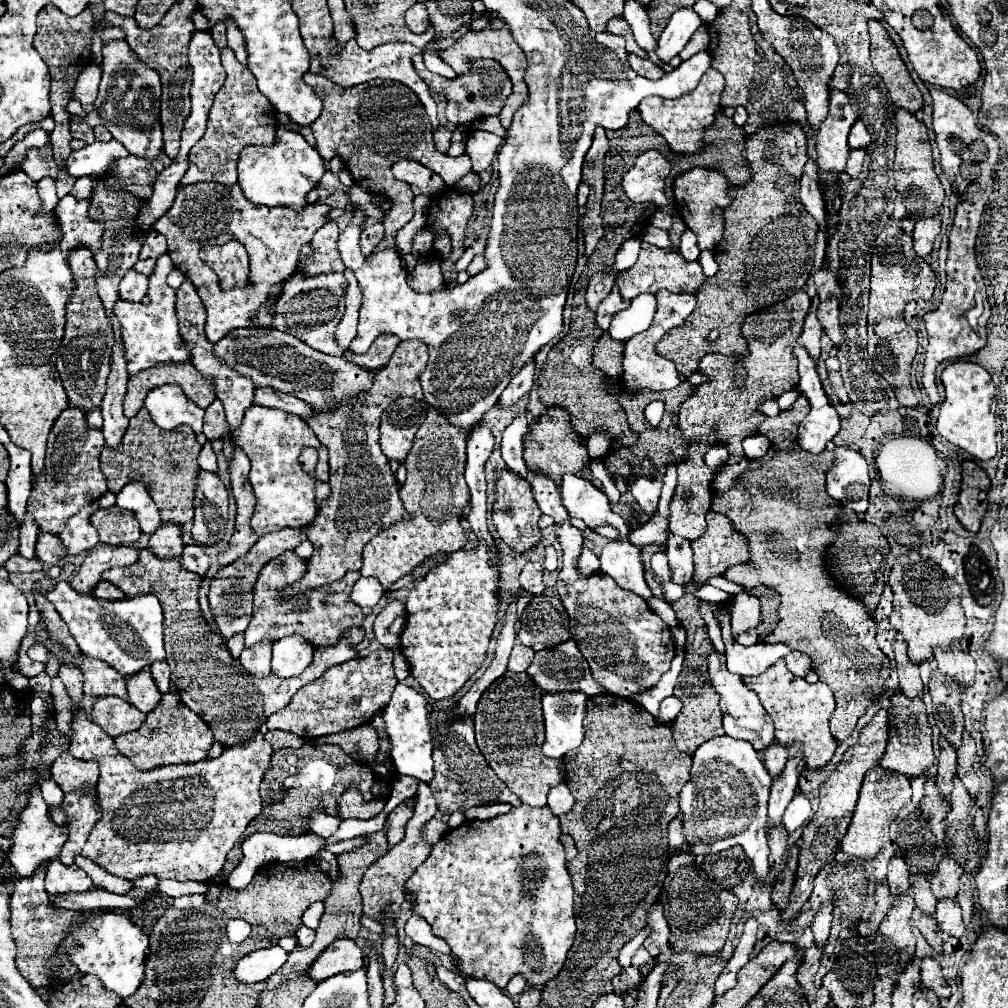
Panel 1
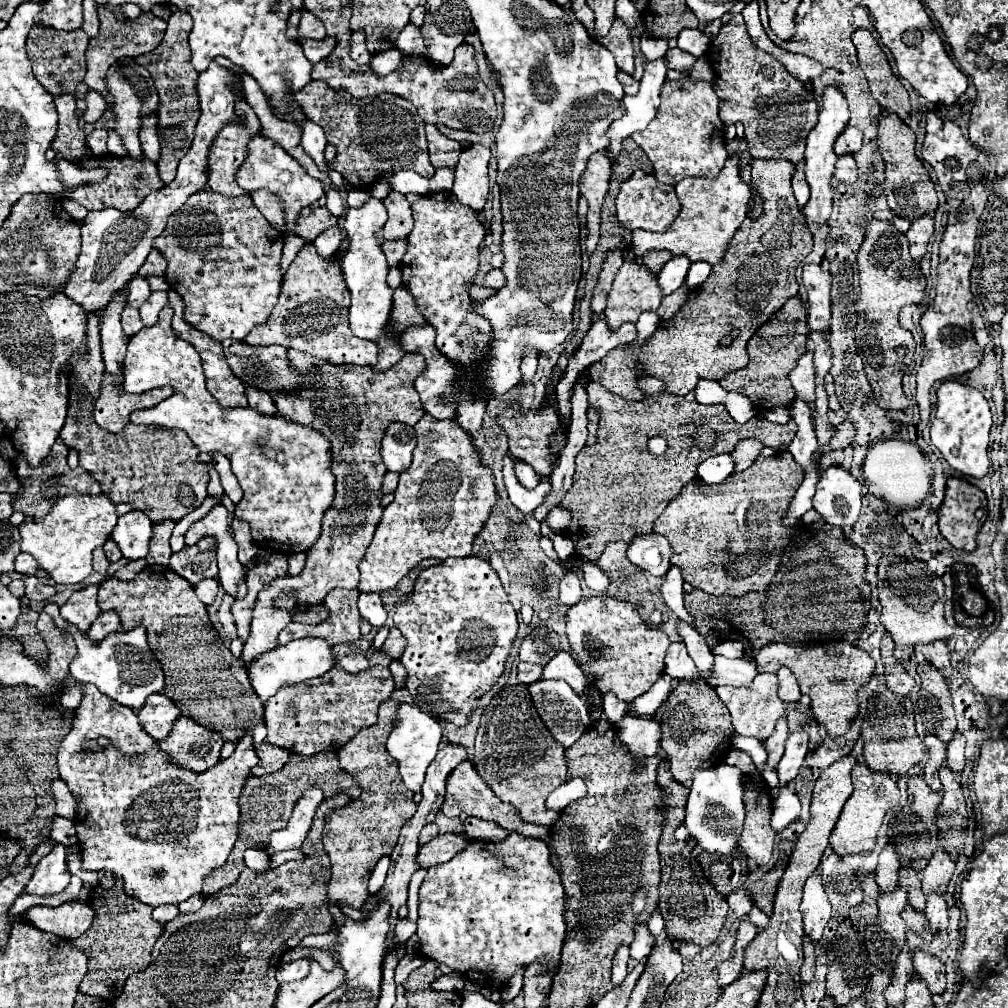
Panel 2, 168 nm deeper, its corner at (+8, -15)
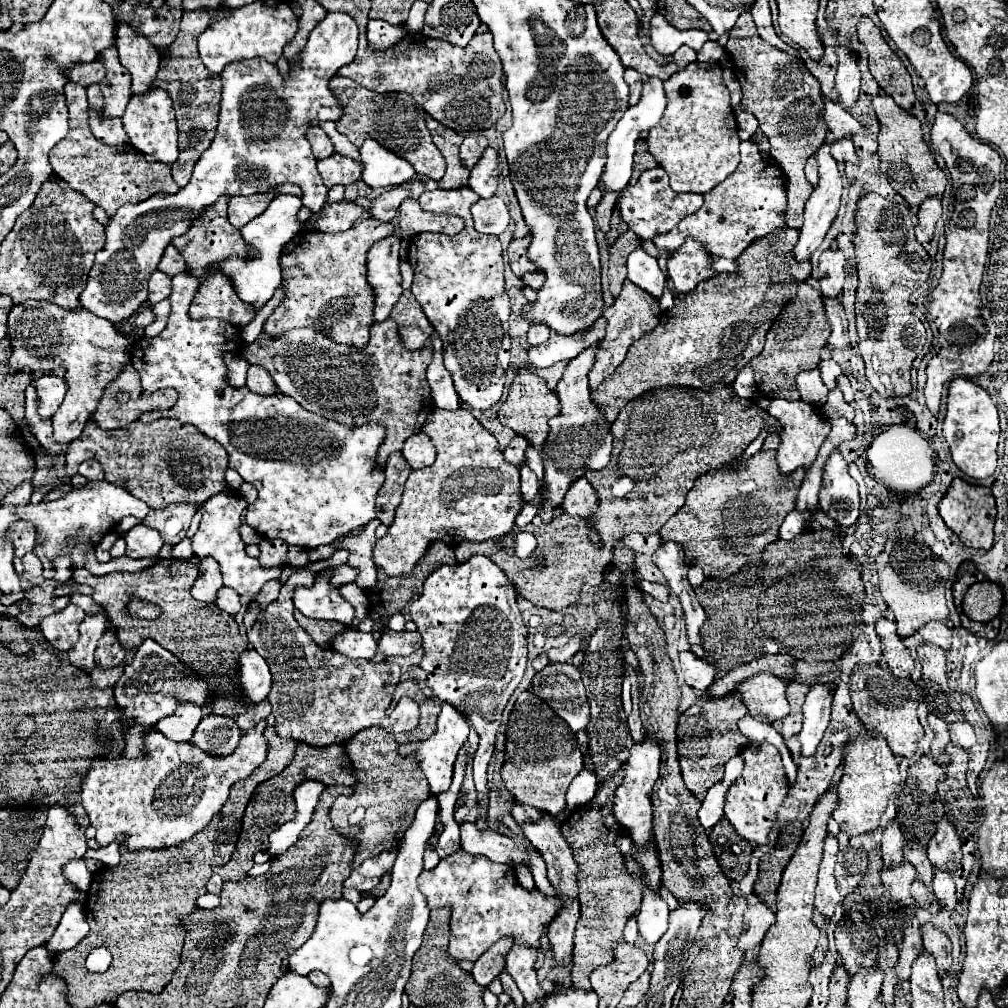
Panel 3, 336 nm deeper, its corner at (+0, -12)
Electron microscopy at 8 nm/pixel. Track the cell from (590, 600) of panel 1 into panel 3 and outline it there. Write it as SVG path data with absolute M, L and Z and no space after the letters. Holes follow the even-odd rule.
M515 435L515 437L509 441L509 445L507 445L507 449L503 451L503 455L505 455L505 459L507 459L509 463L523 467L523 465L525 465L525 449L527 449L527 439Z

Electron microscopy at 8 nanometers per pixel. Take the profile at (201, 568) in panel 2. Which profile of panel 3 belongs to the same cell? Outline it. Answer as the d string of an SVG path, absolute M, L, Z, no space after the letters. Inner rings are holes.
M211 557L199 559L199 577L191 587L191 595L197 601L213 603L217 597L217 591L221 587L223 587L221 571L219 571L219 565L215 563L215 559L211 559Z

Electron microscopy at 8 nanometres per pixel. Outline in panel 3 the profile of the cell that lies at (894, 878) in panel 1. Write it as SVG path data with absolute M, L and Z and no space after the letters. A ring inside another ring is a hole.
M891 821L883 829L883 837L881 837L881 853L885 867L895 867L903 861L901 849L903 849L903 831L897 821Z

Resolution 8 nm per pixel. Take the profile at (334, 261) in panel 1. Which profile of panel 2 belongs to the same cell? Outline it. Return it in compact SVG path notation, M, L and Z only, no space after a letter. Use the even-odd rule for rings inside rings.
M333 226L333 228L327 228L325 232L321 232L315 240L313 240L313 246L317 248L319 256L323 260L331 260L331 256L337 252L341 244L341 228L339 226Z

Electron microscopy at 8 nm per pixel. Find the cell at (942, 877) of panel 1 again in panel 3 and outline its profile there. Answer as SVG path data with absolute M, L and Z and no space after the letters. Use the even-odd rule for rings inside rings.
M943 817L939 821L935 835L931 835L931 839L927 843L927 855L929 855L931 863L939 869L955 871L959 867L959 863L961 863L961 859L959 859L961 835L947 817Z

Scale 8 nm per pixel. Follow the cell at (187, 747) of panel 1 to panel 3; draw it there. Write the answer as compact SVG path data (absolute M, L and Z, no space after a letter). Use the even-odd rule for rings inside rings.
M207 715L199 723L199 727L195 729L191 743L211 755L225 757L233 749L237 749L239 737L241 737L241 731L239 731L233 717Z

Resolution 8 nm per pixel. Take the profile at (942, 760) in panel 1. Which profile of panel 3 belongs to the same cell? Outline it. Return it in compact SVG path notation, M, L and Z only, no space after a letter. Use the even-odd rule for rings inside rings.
M933 711L928 713L928 724L931 729L924 729L924 736L919 739L918 743L933 743L928 753L930 757L933 755L936 762L942 765L945 761L946 753L945 747L947 743L951 742L949 735L949 726L941 718L939 718ZM931 752L931 754L930 754Z

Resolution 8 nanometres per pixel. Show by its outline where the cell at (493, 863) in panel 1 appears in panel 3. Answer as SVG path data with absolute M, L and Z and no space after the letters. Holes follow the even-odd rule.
M461 849L443 857L435 869L423 871L419 877L419 889L427 897L429 909L443 905L453 907L449 955L459 961L477 961L505 935L515 937L515 945L525 943L537 947L541 933L563 905L559 895L545 897L537 889L525 891L511 865L493 863L487 857L469 855Z

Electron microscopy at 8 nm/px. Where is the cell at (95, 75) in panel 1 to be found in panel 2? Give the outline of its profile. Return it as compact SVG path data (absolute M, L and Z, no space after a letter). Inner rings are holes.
M87 90L87 94L85 94L85 104L87 104L87 108L85 108L85 112L83 112L83 118L85 118L85 122L89 122L89 124L93 124L93 122L97 122L101 116L103 116L103 112L105 112L105 100L103 100L103 96L99 94L99 92L95 92L95 90Z

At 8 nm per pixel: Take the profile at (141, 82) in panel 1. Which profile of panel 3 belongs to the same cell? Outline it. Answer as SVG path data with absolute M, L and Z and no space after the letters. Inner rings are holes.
M125 31L117 37L119 61L131 73L133 93L145 93L151 89L151 81L159 71L159 51L147 41L147 37Z

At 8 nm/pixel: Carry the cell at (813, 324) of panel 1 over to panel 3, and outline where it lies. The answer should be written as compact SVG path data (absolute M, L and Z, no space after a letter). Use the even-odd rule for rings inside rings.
M811 369L811 371L801 371L797 375L797 389L801 393L801 399L815 405L815 407L821 407L825 401L827 401L827 385L821 381L821 373L819 369Z

